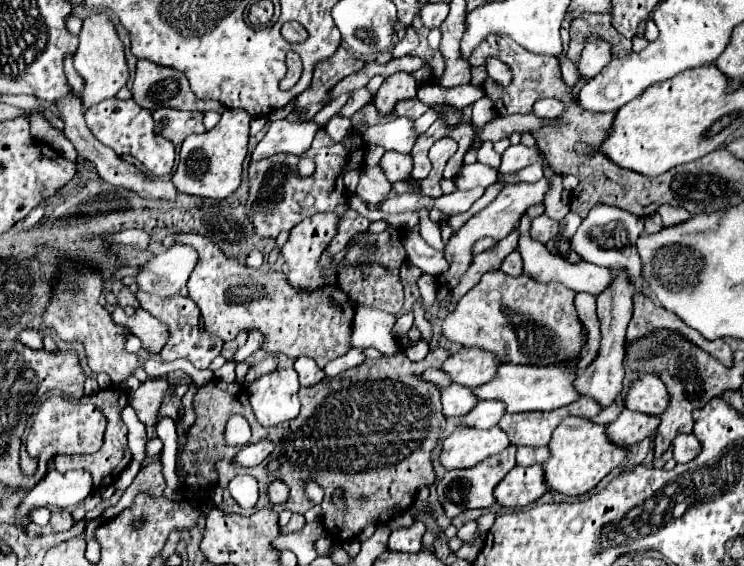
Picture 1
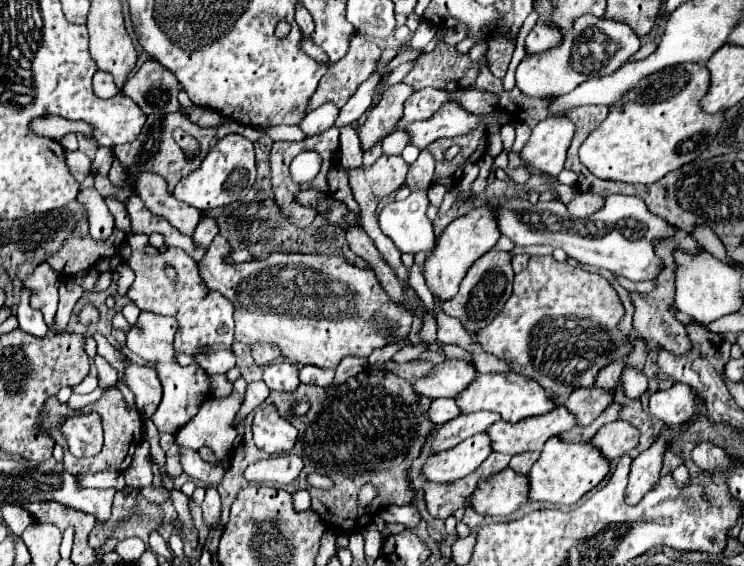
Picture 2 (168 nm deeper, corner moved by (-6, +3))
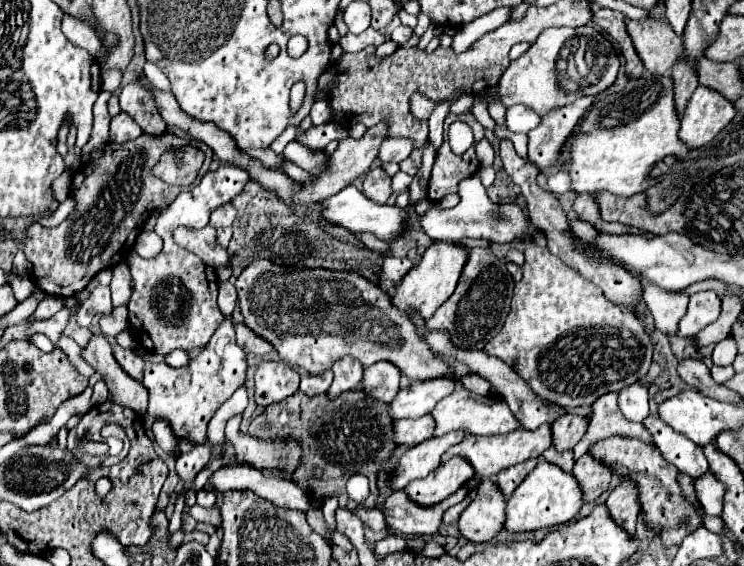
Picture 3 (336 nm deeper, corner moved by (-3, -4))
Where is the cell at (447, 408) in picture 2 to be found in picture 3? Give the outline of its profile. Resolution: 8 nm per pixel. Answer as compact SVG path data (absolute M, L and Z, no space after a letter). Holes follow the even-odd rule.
M432 414L420 418L402 418L396 420L396 440L402 446L416 446L428 438L432 438L436 422Z

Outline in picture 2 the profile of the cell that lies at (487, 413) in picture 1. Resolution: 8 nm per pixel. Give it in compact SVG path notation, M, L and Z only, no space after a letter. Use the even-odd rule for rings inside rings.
M477 411L477 413L469 413L469 415L459 415L453 421L447 421L445 425L441 425L437 429L437 433L433 437L431 455L447 451L447 449L453 449L463 439L467 439L467 437L471 437L475 433L483 433L489 425L493 425L499 419L501 417L497 413Z

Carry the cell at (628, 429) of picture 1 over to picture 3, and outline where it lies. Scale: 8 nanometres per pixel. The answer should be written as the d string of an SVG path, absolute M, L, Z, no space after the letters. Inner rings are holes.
M586 452L582 458L576 460L572 474L576 476L586 502L596 500L610 482L610 468L606 464L602 464L598 458L594 458L590 452Z

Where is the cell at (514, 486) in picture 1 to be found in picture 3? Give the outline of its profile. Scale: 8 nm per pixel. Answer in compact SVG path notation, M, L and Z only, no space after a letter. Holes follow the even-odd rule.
M490 478L482 480L476 498L460 516L460 534L470 542L492 540L506 522L506 498Z

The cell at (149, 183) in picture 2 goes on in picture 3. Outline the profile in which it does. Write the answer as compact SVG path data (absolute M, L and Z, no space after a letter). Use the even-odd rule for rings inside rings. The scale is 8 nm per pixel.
M176 228L174 230L174 242L190 252L194 252L200 260L204 260L204 264L208 266L224 266L230 262L228 252L224 248L218 248L216 244L216 232L214 228Z

